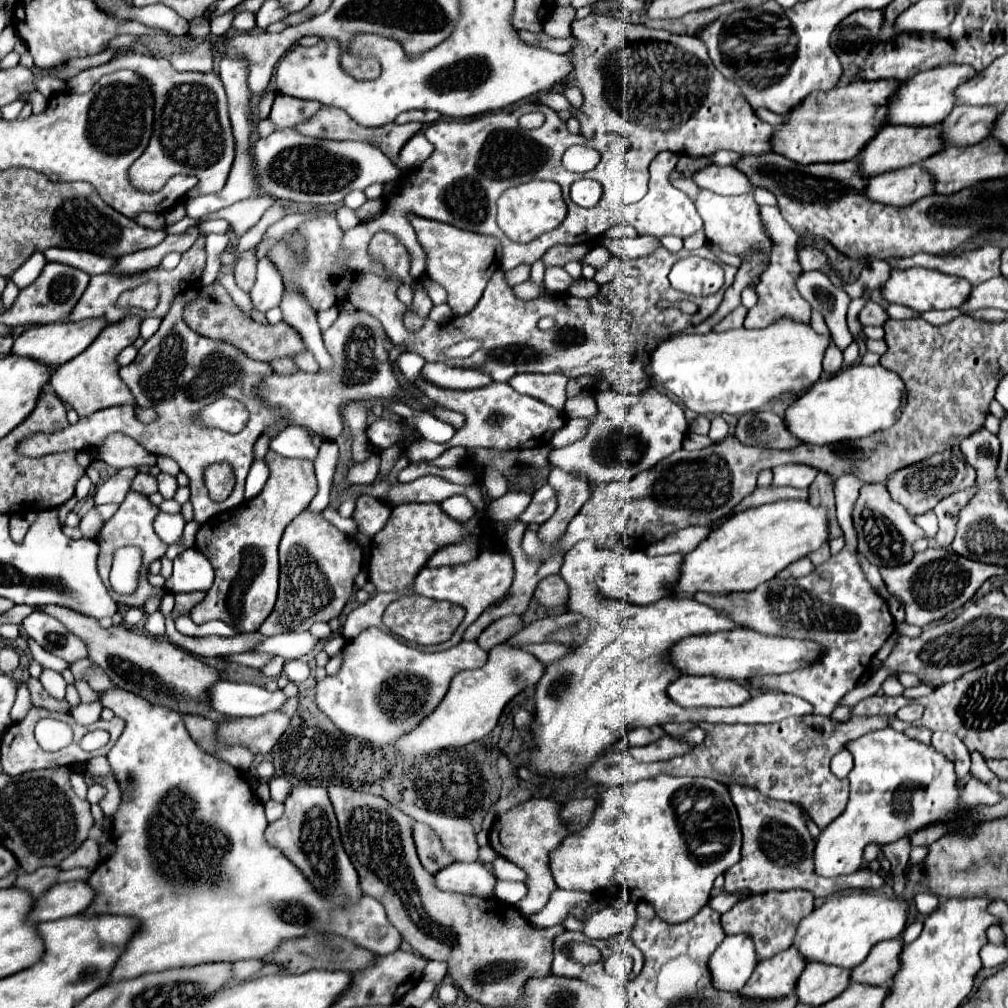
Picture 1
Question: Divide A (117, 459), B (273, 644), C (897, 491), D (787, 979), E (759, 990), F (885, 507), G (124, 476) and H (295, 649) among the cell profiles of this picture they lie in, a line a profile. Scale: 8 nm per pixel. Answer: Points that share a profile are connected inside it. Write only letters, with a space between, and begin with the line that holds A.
A
B H
C
D E
F
G

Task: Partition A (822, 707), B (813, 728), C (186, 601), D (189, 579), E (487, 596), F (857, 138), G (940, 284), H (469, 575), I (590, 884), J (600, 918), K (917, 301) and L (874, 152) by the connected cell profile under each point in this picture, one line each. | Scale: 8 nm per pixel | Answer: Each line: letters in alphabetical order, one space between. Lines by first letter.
A
B
C
D
E H
F
G K
I
J
L

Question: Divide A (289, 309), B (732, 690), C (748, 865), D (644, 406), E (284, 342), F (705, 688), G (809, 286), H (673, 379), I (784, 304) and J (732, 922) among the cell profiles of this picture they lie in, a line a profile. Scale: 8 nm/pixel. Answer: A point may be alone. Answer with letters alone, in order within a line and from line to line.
A
B F
C
D
E
G
H
I
J

